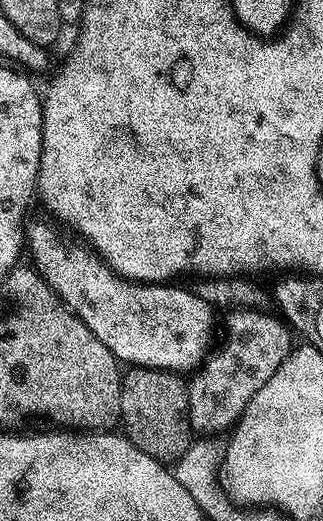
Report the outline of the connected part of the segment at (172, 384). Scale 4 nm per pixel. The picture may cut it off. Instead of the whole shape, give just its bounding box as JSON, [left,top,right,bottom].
[120,367,190,466]

